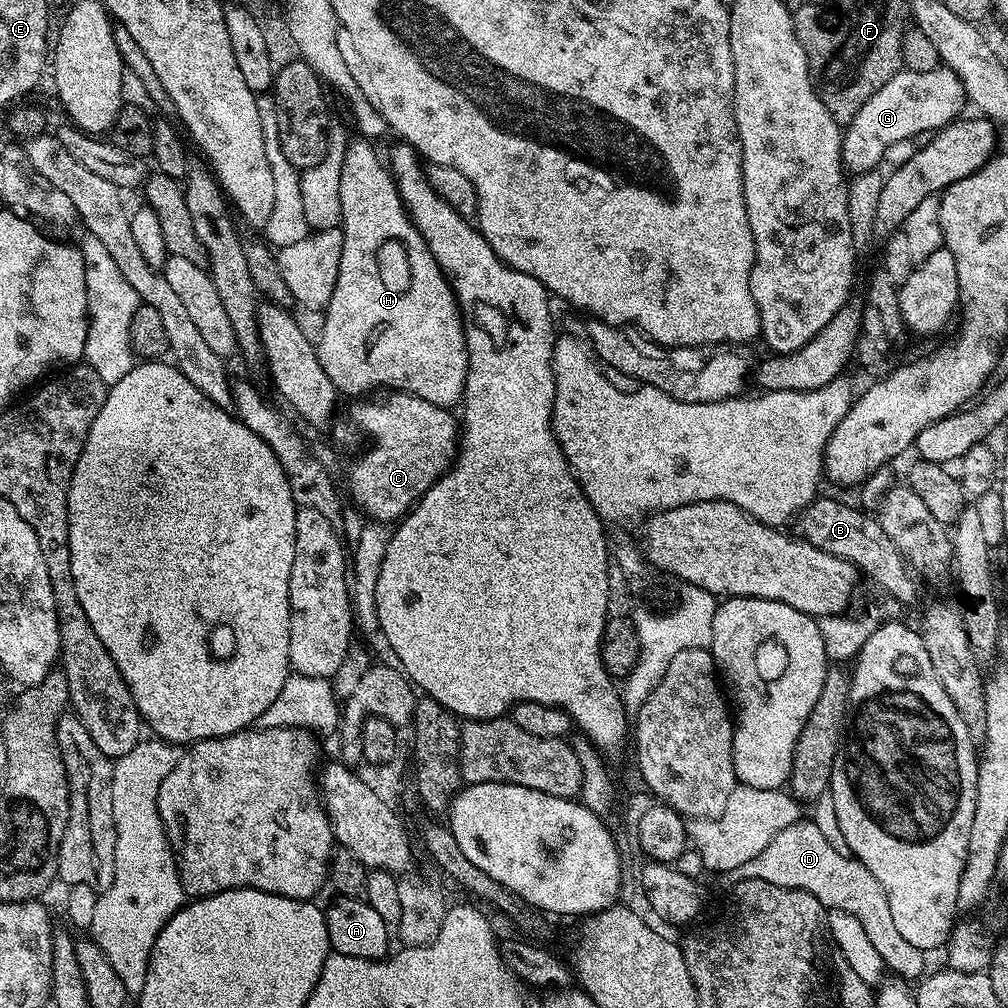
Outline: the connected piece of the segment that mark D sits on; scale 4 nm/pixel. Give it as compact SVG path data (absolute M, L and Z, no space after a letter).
M801 818L786 826L782 834L774 834L770 846L766 846L766 850L762 850L758 858L750 858L750 862L723 873L722 880L728 886L747 880L761 880L774 886L812 892L814 898L818 898L818 902L822 902L825 908L837 908L846 914L854 914L854 918L862 922L862 930L866 930L874 950L878 950L889 973L894 972L892 974L905 982L919 981L925 975L926 953L898 934L894 927L894 918L890 918L886 894L882 886L878 886L878 878L874 878L874 874L870 874L870 870L866 870L866 866L862 866L862 862L855 856L838 854L838 850L834 850L834 846L826 842L822 830L818 830L811 819Z

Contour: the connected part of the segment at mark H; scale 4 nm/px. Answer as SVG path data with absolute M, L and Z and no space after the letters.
M356 138L353 144L351 141L344 149L342 175L338 177L338 195L342 201L340 228L344 231L342 254L338 264L337 282L334 283L333 297L330 298L327 308L322 312L324 325L320 328L320 340L315 341L318 362L322 362L322 370L326 370L326 378L330 378L330 382L334 382L337 393L344 395L345 392L348 396L356 396L352 398L360 398L371 393L368 392L371 388L384 388L380 390L408 392L411 396L417 396L426 402L434 402L438 406L451 409L461 403L468 373L468 343L464 337L464 320L460 316L460 307L456 304L456 296L444 276L444 271L438 266L434 254L430 254L430 246L426 246L422 234L418 234L418 230L412 225L412 219L409 218L408 211L404 209L400 191L396 188L391 171L386 167L385 161L383 164L379 154L368 144L371 143L367 139Z

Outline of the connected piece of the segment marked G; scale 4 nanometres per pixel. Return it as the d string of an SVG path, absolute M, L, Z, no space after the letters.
M938 66L925 72L896 72L843 129L841 150L845 169L852 174L879 169L886 150L894 142L913 141L922 131L938 132L964 112L964 104L966 108L966 93L954 70Z

